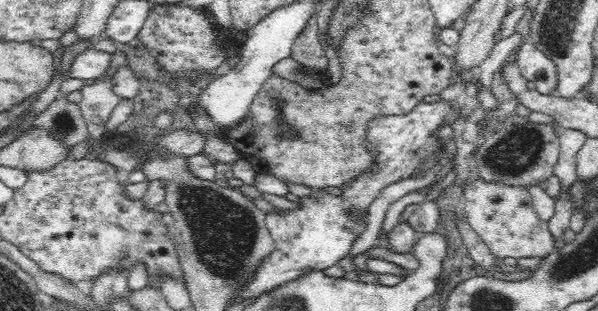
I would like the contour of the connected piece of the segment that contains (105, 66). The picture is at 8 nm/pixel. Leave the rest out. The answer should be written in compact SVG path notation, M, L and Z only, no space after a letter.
M93 47L79 52L69 68L69 77L78 80L97 80L110 68L111 56Z

